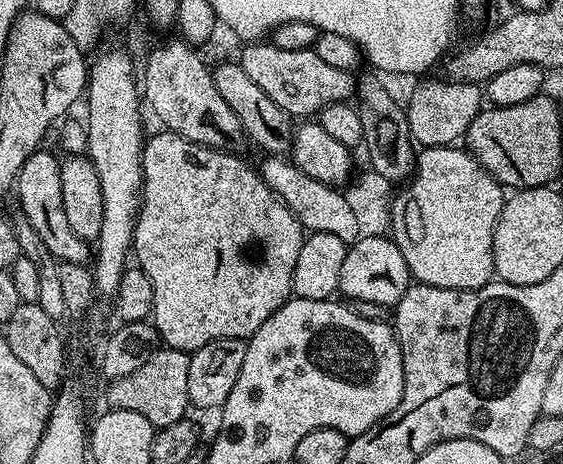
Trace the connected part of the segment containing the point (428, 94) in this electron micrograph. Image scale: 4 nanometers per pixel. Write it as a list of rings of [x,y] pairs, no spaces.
[[[440,80],[419,82],[409,97],[409,105],[407,101],[404,106],[409,134],[421,147],[451,145],[460,142],[471,127],[475,115],[483,108],[483,89],[480,84],[472,85],[466,81]]]

